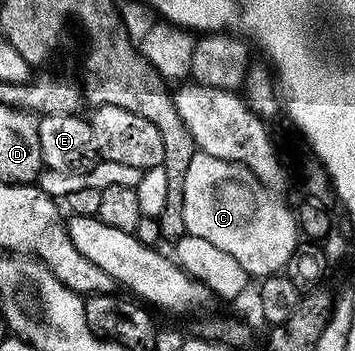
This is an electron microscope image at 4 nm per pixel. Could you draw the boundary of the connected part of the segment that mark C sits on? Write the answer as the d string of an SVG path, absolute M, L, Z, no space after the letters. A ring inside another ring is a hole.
M197 152L189 164L189 172L185 172L185 228L187 233L193 236L201 236L201 240L209 240L209 244L221 248L221 252L229 252L229 256L233 256L233 260L237 260L237 264L241 264L241 268L245 268L245 272L249 276L255 277L256 274L256 279L262 280L268 274L278 274L286 267L289 256L293 256L295 247L301 241L301 235L299 233L299 223L295 221L292 207L287 207L275 194L278 193L274 189L264 186L263 182L257 180L257 176L253 176L246 166L229 160L217 160L213 156Z

